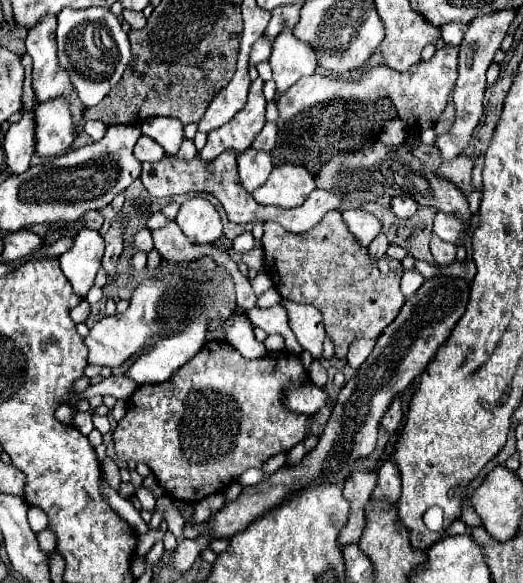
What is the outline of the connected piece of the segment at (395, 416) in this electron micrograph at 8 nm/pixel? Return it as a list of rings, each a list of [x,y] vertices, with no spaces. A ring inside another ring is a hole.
[[[394,399],[394,403],[390,403],[390,407],[386,409],[386,415],[382,417],[382,427],[388,429],[390,433],[398,431],[398,427],[402,425],[402,417],[404,417],[404,409],[402,409],[402,399]]]

